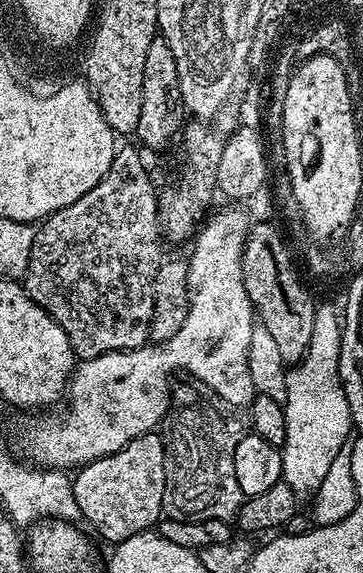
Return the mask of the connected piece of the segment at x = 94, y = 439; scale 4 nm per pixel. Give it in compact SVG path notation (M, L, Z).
M203 226L198 228L194 241L195 248L189 254L187 265L191 308L181 333L177 333L177 337L169 337L169 341L139 347L136 351L114 351L82 360L72 371L65 388L67 408L39 415L27 427L27 451L31 454L32 464L43 469L78 469L86 463L117 453L117 449L129 445L129 441L137 437L154 432L167 415L172 389L167 378L174 371L188 371L192 380L210 387L228 408L246 408L255 400L257 392L249 373L249 345L253 341L257 316L249 301L248 280L233 279L233 295L207 295L207 230Z

